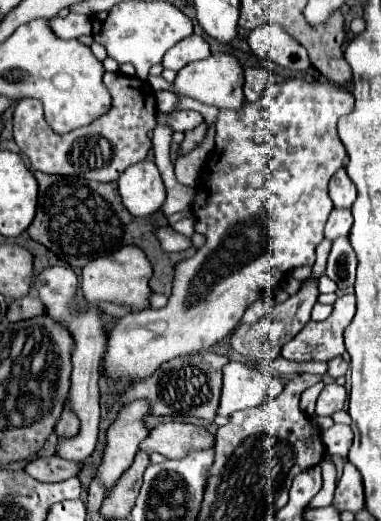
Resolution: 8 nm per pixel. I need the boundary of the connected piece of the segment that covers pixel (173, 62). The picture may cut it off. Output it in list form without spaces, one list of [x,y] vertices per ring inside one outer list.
[[[190,35],[190,37],[182,39],[178,45],[174,45],[174,49],[170,49],[166,53],[162,65],[166,69],[180,71],[184,65],[188,65],[192,61],[208,59],[208,57],[210,57],[210,45],[206,43],[206,39],[200,37],[200,35]]]

